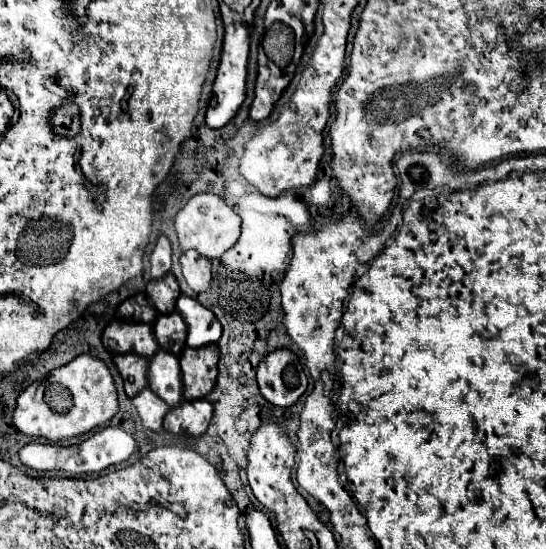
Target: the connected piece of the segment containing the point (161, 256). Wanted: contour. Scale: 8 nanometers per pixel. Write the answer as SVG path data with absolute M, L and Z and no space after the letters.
M165 235L157 237L157 245L151 253L151 277L161 277L171 269L171 245Z

